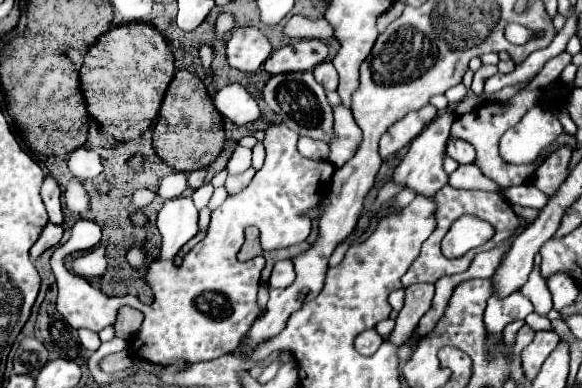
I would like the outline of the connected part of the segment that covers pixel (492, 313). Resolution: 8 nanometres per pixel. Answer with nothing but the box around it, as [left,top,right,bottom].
[484,291,534,345]

